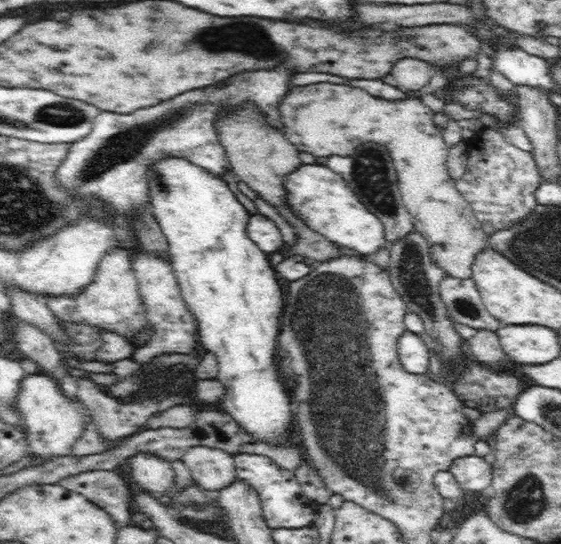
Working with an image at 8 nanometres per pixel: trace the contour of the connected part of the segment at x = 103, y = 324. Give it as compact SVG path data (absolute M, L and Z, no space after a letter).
M120 246L112 248L108 250L108 254L102 254L102 258L98 260L98 268L90 284L86 284L74 294L60 294L60 296L45 296L44 294L41 297L58 319L99 326L103 330L109 330L110 333L128 338L128 342L131 342L130 338L136 332L140 332L140 328L144 328L149 322L128 254L130 252Z

